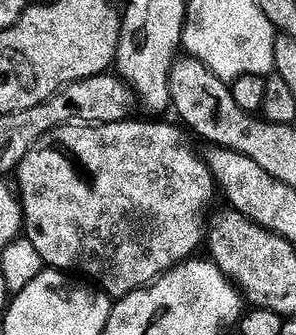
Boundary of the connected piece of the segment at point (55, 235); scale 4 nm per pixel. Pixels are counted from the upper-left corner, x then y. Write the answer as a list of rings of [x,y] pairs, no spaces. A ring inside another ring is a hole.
[[[127,119],[117,121],[111,125],[65,125],[59,129],[53,129],[48,135],[44,135],[24,155],[24,159],[18,164],[16,178],[16,196],[20,202],[22,220],[24,222],[25,240],[36,247],[40,254],[43,266],[57,269],[59,271],[69,271],[71,274],[79,275],[83,273],[86,277],[91,277],[97,288],[103,293],[110,294],[111,298],[126,297],[132,291],[144,289],[148,285],[153,285],[163,273],[169,273],[171,269],[179,266],[184,261],[191,260],[198,248],[203,248],[204,238],[208,233],[208,221],[202,212],[216,197],[216,182],[214,176],[210,174],[210,169],[205,160],[196,150],[190,146],[190,141],[174,125],[161,125],[161,120],[146,119],[150,121],[134,121]]]

